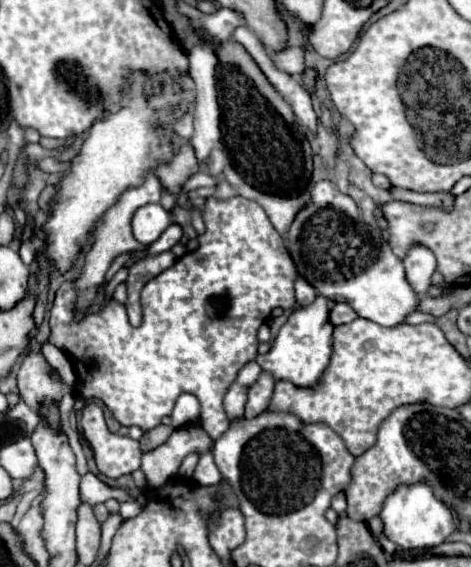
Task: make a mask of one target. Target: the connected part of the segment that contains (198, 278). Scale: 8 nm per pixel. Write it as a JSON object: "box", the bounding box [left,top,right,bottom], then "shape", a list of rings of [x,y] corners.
{"box":[47,196,297,440],"shape":[[[241,196],[229,200],[207,198],[203,220],[207,230],[199,236],[199,248],[181,256],[171,268],[145,284],[140,300],[143,324],[139,328],[129,324],[123,304],[113,298],[105,300],[107,284],[99,286],[95,302],[91,302],[87,314],[79,320],[75,308],[79,290],[75,282],[63,282],[55,294],[47,342],[63,350],[71,360],[77,374],[75,396],[81,396],[83,400],[103,400],[121,426],[139,426],[145,432],[153,430],[165,416],[171,416],[179,394],[191,392],[201,402],[205,432],[217,440],[229,428],[223,396],[239,370],[257,356],[259,326],[271,316],[273,308],[295,306],[293,284],[297,280],[297,270],[287,254],[283,236],[271,226],[265,210],[257,202]]]}

